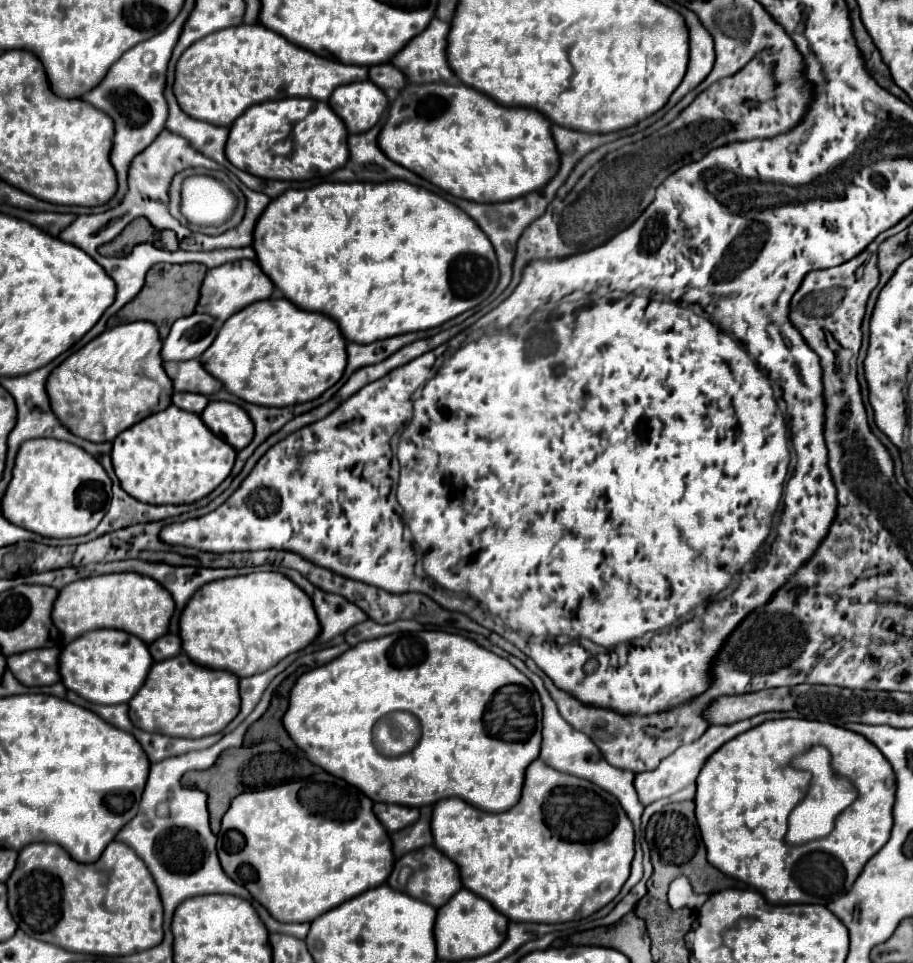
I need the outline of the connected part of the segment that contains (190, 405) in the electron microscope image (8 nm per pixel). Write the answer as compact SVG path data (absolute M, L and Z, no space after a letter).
M175 392L173 394L173 404L181 410L193 412L193 414L201 414L201 410L205 410L205 406L209 404L209 398L203 394L193 394L193 392Z

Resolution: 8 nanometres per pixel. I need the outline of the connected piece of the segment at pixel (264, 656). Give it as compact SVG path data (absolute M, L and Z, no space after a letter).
M255 572L205 584L179 616L183 652L197 664L227 670L237 678L269 670L285 656L309 646L321 632L313 602L279 572Z

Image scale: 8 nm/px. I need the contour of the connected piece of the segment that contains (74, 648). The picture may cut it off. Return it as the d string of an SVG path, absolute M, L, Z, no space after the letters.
M91 630L61 646L61 682L93 704L123 704L143 686L153 658L147 644L121 630Z

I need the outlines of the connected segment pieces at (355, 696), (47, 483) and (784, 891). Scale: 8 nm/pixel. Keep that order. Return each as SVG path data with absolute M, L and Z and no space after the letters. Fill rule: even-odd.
M417 630L417 632L409 632L409 634L389 634L389 636L359 642L357 646L349 648L347 652L343 652L341 658L335 658L329 664L323 664L323 666L317 666L317 668L305 672L295 682L295 686L291 690L289 710L283 716L283 726L285 726L287 734L291 736L291 740L307 754L311 764L321 766L325 772L333 774L335 778L345 778L345 782L349 782L351 786L357 786L373 802L403 804L403 806L419 808L417 804L429 806L429 804L435 804L441 798L457 796L457 798L477 806L479 810L505 812L505 810L511 810L519 802L525 770L535 758L539 758L541 716L543 716L543 710L541 710L541 702L539 702L539 694L537 694L535 686L509 660L499 658L497 654L481 648L473 640L463 638L459 634L449 634L449 632L441 632L441 630ZM391 712L409 712L409 714L417 716L419 724L421 724L421 738L419 738L417 746L411 752L407 752L403 756L395 756L395 758L383 756L383 754L377 752L377 748L373 748L373 726L377 724L377 720L381 720L385 714L391 714Z
M35 438L21 444L13 478L1 498L1 512L9 522L29 532L51 538L73 538L91 532L109 510L111 478L103 466L83 448L53 440Z
M767 720L757 728L739 734L721 746L701 768L697 778L695 794L695 816L703 842L707 848L707 860L727 876L743 880L745 884L759 890L771 904L829 904L833 898L851 890L853 882L861 874L863 866L871 856L875 856L891 836L893 828L893 802L895 802L895 774L887 758L861 734L845 728L837 728L825 722L813 720ZM811 746L825 746L831 752L831 768L839 778L847 778L857 790L857 800L845 808L829 836L807 842L807 844L787 844L787 818L791 810L805 798L809 790L811 774L799 770L791 760Z

